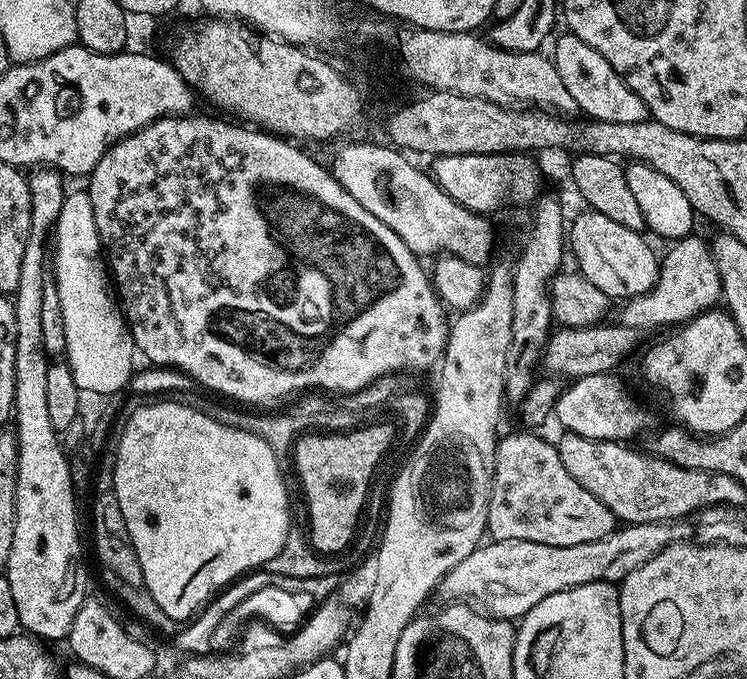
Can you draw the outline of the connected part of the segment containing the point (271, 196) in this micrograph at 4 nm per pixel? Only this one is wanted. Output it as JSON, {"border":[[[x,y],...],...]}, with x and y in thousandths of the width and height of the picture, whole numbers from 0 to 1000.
{"border":[[[262,169],[220,171],[175,194],[137,227],[131,244],[126,244],[123,258],[115,265],[137,376],[158,432],[166,470],[171,473],[181,517],[186,523],[189,518],[199,538],[240,543],[257,555],[264,567],[327,595],[364,595],[390,577],[406,580],[427,574],[434,580],[456,580],[482,576],[511,552],[525,548],[556,551],[578,535],[580,541],[593,526],[602,477],[598,470],[594,473],[596,455],[574,402],[568,402],[562,390],[566,387],[548,368],[544,356],[538,356],[522,333],[506,327],[495,309],[474,297],[466,281],[444,261],[443,252],[416,236],[410,225],[400,224],[395,211],[337,186],[303,183],[284,171]]]}

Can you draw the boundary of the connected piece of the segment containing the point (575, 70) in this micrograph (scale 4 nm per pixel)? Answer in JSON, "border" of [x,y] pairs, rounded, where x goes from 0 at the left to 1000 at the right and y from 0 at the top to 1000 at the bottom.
{"border":[[[764,50],[754,52],[743,54],[746,59],[742,93],[747,103],[747,115],[752,115],[758,133],[763,133],[763,144],[768,144],[772,161],[783,172],[806,180],[859,180],[863,177],[867,171],[866,156],[859,150],[859,144],[854,144],[854,138],[849,138],[849,133],[838,127],[835,116],[817,97],[817,91],[811,91],[811,85],[801,80],[801,74],[784,68],[779,56]]]}

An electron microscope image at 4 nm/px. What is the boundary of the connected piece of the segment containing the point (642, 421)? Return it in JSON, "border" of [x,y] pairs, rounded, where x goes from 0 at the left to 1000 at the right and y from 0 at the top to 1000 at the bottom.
{"border":[[[819,551],[780,554],[751,576],[742,599],[742,619],[755,629],[756,638],[767,636],[791,648],[841,651],[866,627],[866,604],[835,573],[834,563],[822,555]]]}

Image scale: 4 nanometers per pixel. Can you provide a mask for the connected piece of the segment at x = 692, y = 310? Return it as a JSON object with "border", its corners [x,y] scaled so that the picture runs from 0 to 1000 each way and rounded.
{"border":[[[922,345],[896,365],[900,367],[884,383],[884,401],[873,426],[829,449],[827,471],[834,482],[871,486],[892,477],[909,480],[965,446],[964,411],[952,364],[944,355],[941,359],[932,345]]]}

